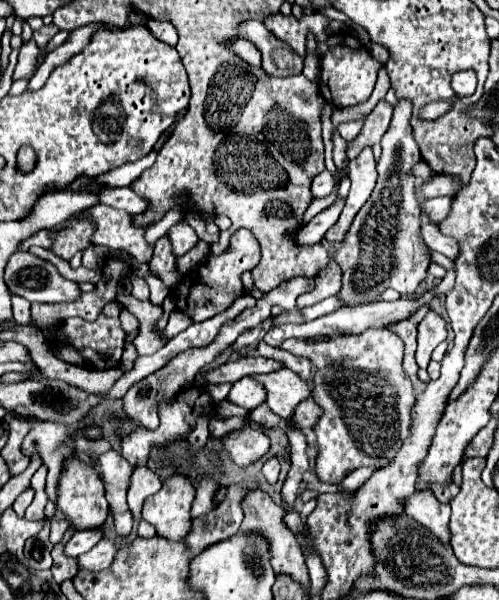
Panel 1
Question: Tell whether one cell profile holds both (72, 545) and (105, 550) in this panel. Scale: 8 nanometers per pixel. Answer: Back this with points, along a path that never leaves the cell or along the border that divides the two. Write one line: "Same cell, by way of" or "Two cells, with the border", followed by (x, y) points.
Two cells, with the border (77, 558), (79, 556), (82, 556), (85, 552), (90, 552), (91, 548), (94, 548), (95, 544), (98, 544), (104, 538)

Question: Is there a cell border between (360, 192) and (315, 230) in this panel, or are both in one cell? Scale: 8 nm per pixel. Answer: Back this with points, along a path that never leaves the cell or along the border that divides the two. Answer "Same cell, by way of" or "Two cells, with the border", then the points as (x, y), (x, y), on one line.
Two cells, with the border (324, 239), (327, 231), (337, 223), (337, 220), (339, 219), (339, 216), (341, 215), (341, 212), (344, 208), (344, 199)

